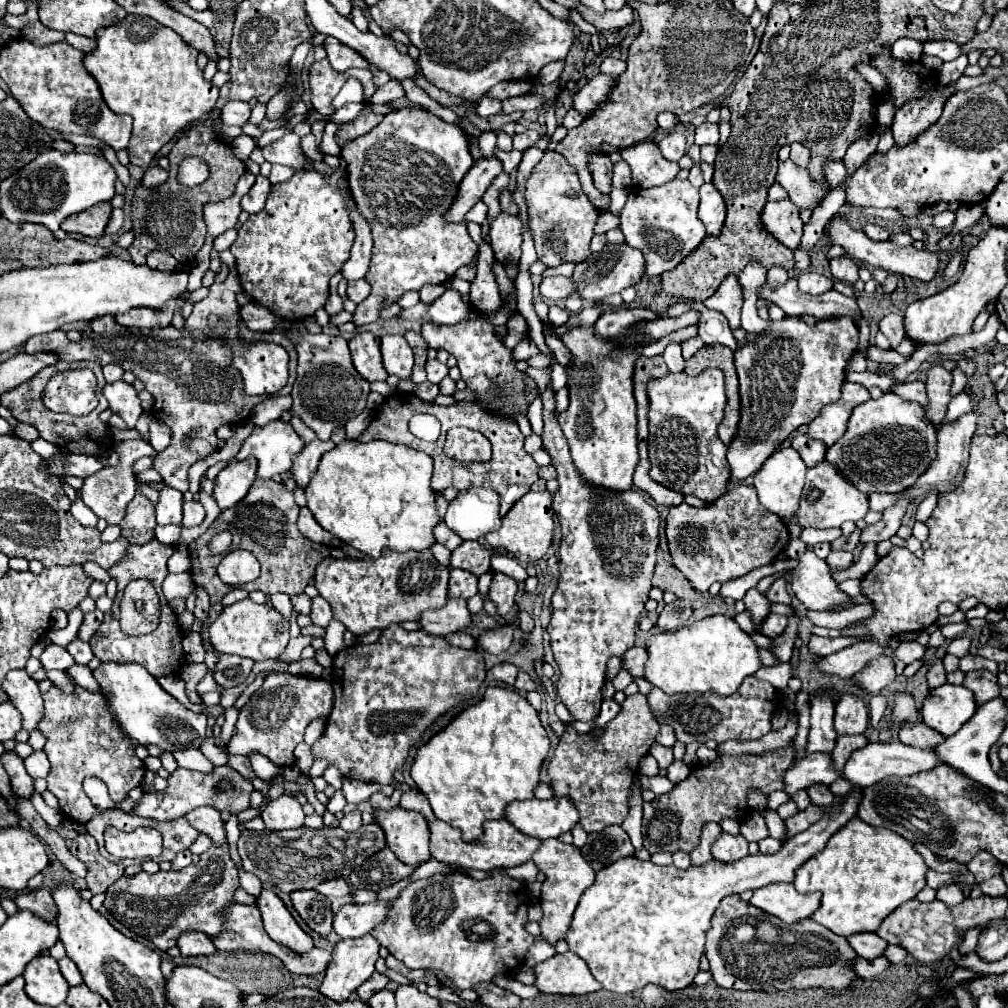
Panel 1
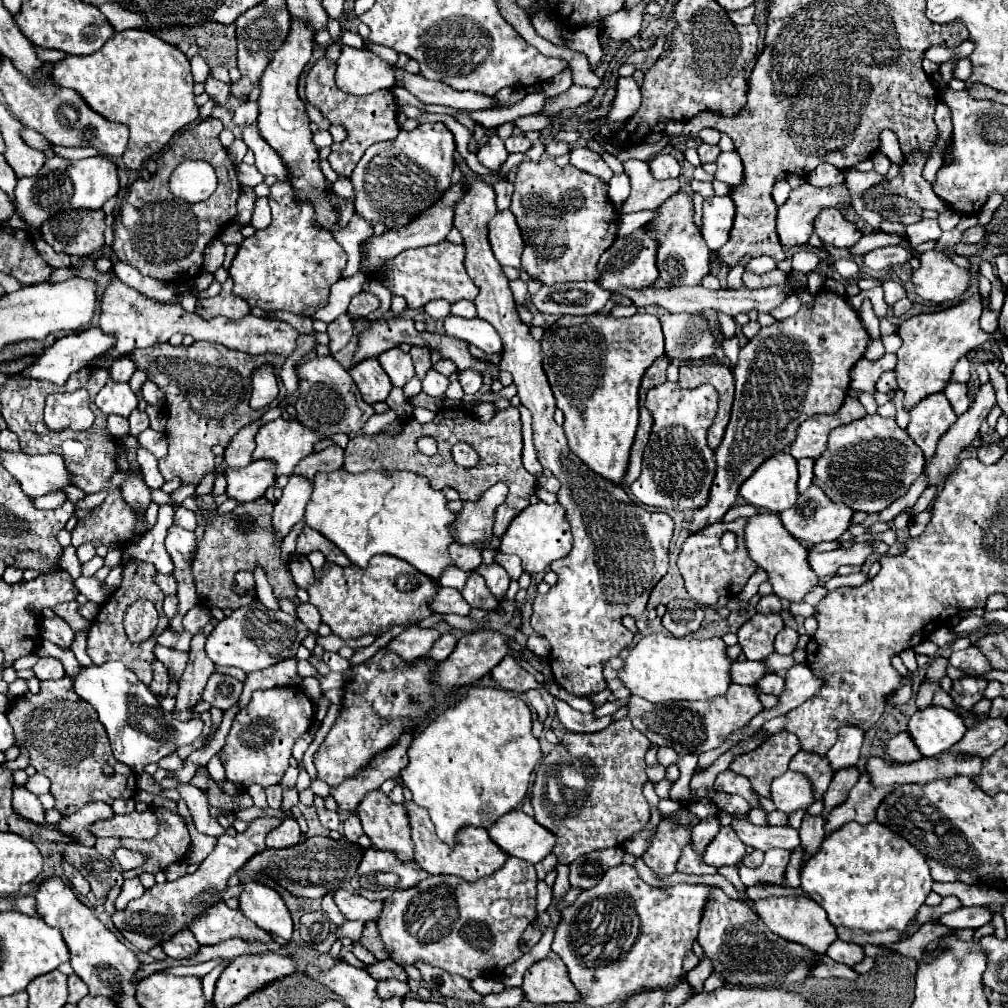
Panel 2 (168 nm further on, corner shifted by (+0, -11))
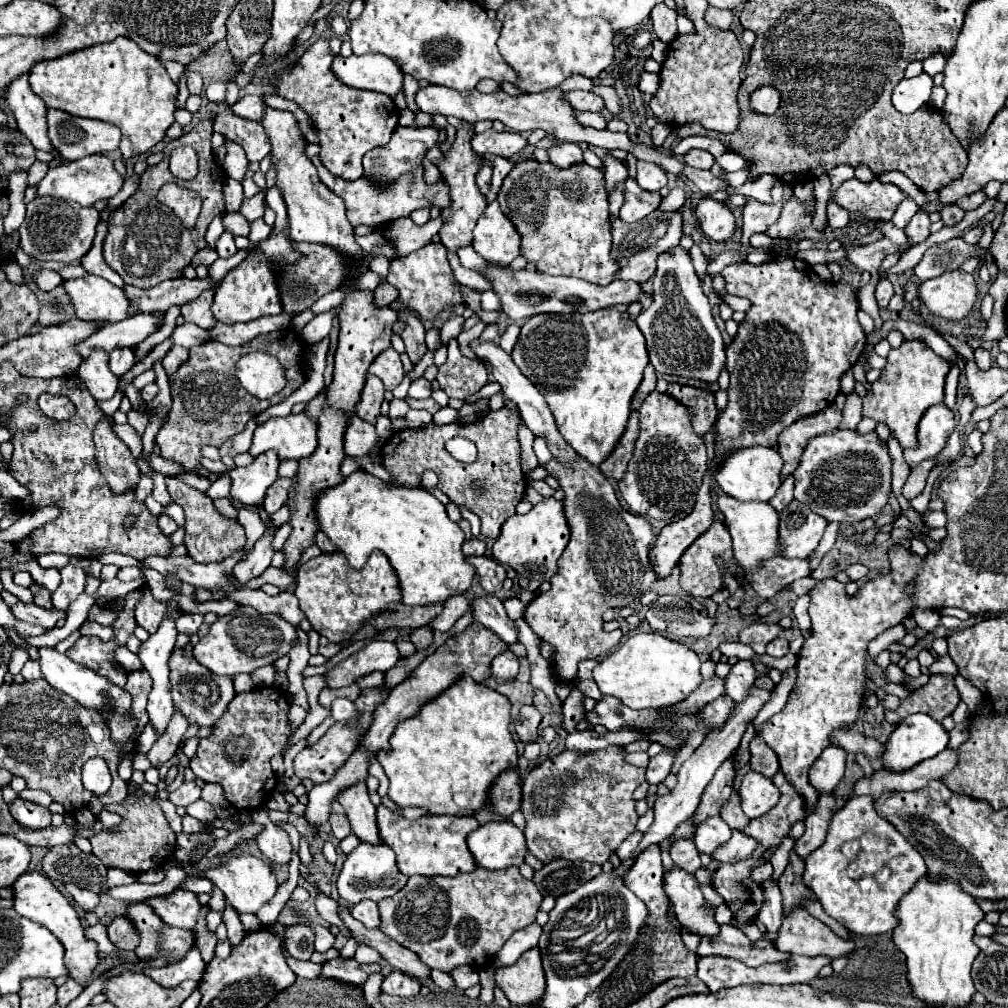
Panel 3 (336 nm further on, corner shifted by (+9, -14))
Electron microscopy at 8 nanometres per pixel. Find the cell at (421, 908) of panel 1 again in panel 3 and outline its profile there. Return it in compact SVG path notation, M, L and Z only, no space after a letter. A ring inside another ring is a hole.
M517 867L485 871L475 869L471 873L461 873L457 877L409 877L407 885L393 897L379 901L381 913L381 931L411 949L419 955L419 959L431 969L451 971L459 965L471 965L475 969L483 967L497 951L505 945L505 941L519 929L535 923L535 915L541 905L541 893L533 885L531 879L521 877Z

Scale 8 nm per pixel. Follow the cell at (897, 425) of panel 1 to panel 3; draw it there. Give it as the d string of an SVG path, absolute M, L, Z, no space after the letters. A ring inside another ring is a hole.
M841 429L813 437L801 453L793 473L795 499L827 521L857 523L875 517L887 505L891 493L891 459L887 447L877 441L875 433L859 435Z

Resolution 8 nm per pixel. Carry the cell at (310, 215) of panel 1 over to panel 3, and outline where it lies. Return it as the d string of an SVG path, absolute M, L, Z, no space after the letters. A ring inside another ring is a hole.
M275 235L267 237L265 241L259 243L259 251L251 253L241 265L237 265L233 271L227 273L223 283L215 291L215 301L213 301L213 317L219 323L235 325L241 321L253 321L265 315L277 315L281 313L281 303L279 303L279 293L275 287L275 271L271 269L271 261L277 261L281 265L293 263L299 259L299 253L291 249L291 239L287 235Z

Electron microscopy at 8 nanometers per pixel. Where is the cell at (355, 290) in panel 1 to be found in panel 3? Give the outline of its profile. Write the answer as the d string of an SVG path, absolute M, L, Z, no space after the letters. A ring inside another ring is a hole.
M383 283L375 289L375 305L377 307L385 307L391 305L393 301L397 301L397 289L389 283Z

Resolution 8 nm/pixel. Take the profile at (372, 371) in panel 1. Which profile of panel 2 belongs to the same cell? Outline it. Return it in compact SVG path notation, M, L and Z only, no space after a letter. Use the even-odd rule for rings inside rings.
M366 358L358 364L354 364L348 372L354 378L356 386L362 392L362 398L368 404L384 402L388 398L392 384L390 384L390 378L386 376L386 372L382 372L382 366L378 364L376 358Z

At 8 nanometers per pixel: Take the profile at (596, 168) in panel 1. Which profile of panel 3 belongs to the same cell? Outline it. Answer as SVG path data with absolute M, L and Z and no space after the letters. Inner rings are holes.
M559 143L559 145L553 145L547 149L549 161L557 167L571 167L571 165L583 161L581 153L583 151L577 143Z

